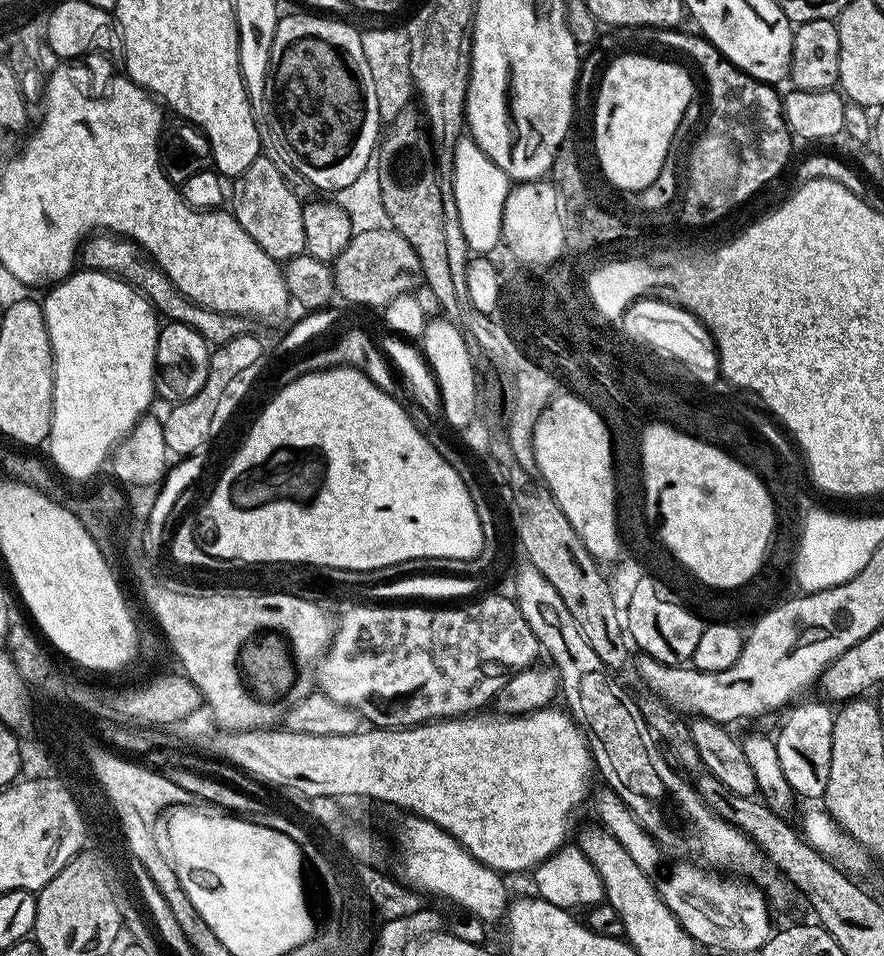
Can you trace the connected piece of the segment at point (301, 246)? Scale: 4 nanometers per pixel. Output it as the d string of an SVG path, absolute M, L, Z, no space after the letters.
M261 154L246 166L242 175L235 177L233 184L236 185L230 188L230 211L260 249L277 262L288 261L306 252L306 230L302 226L304 204L279 172L275 159L267 160L267 155Z

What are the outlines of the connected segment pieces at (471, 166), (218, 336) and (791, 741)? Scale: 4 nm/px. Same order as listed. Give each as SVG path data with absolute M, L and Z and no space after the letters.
M470 138L456 141L454 150L454 198L457 199L458 216L461 218L462 234L469 249L476 254L491 253L491 248L501 243L502 210L510 181L507 174Z
M107 230L89 235L81 243L78 260L85 269L105 272L118 277L119 280L125 280L130 287L138 290L152 303L157 317L174 324L185 324L190 326L190 330L198 330L198 334L202 334L202 338L213 349L226 346L226 342L239 336L249 335L253 331L253 321L249 317L236 316L232 312L219 312L197 304L195 300L188 300L186 294L182 294L182 290L178 290L178 286L174 286L168 275L153 262L152 257L129 237L118 236Z
M817 698L805 703L802 701L797 701L788 710L791 711L774 739L782 774L793 793L797 797L805 796L808 802L816 802L823 797L826 782L830 782L830 742L834 738L834 712L828 709L831 707L823 699Z

